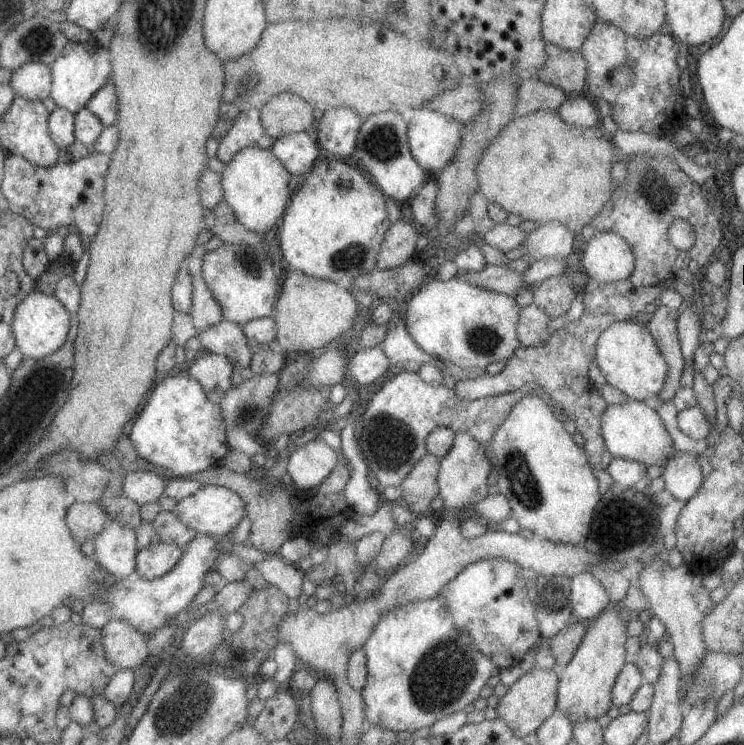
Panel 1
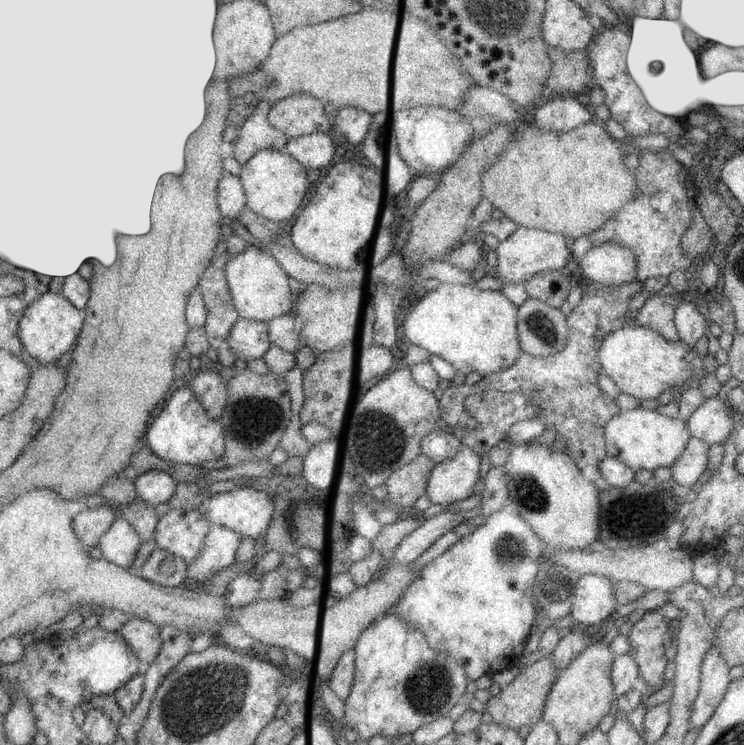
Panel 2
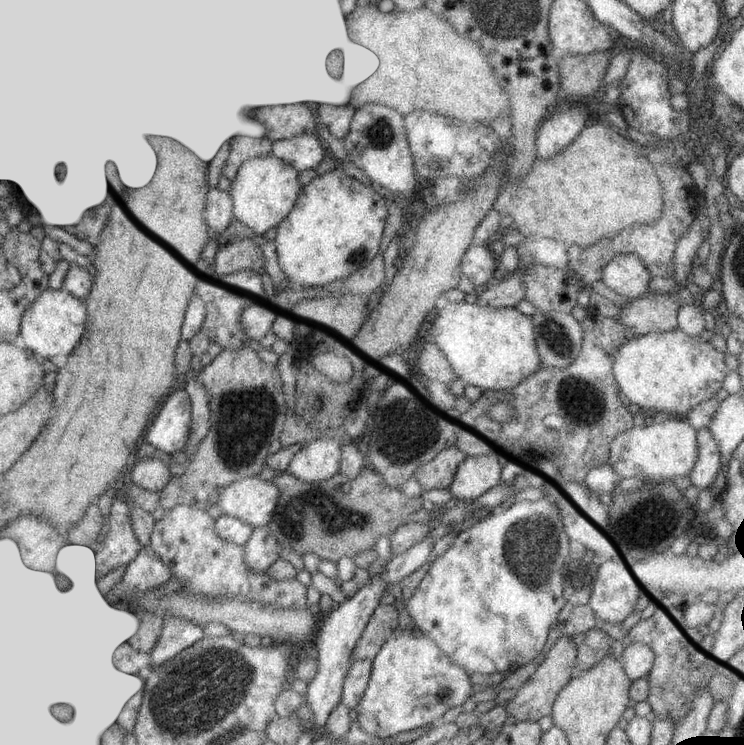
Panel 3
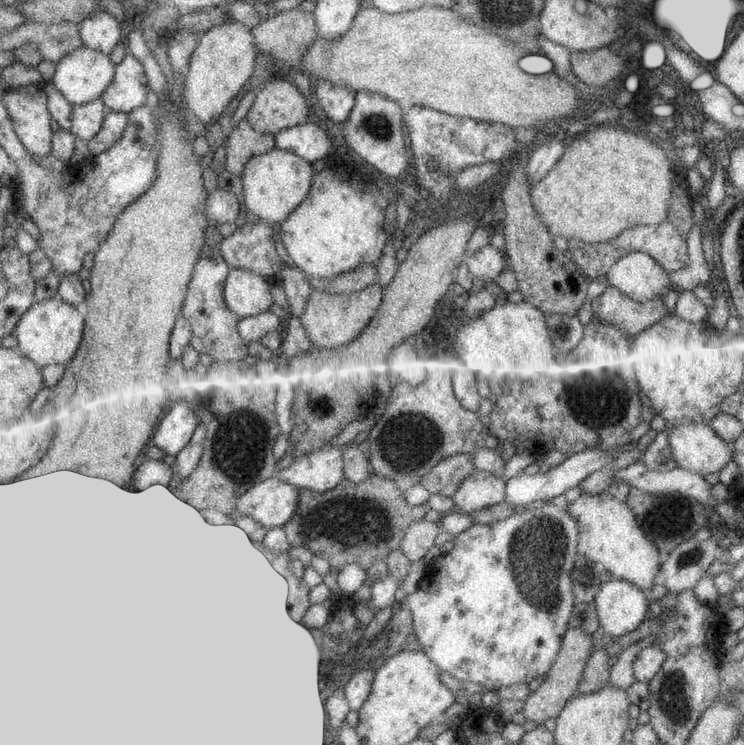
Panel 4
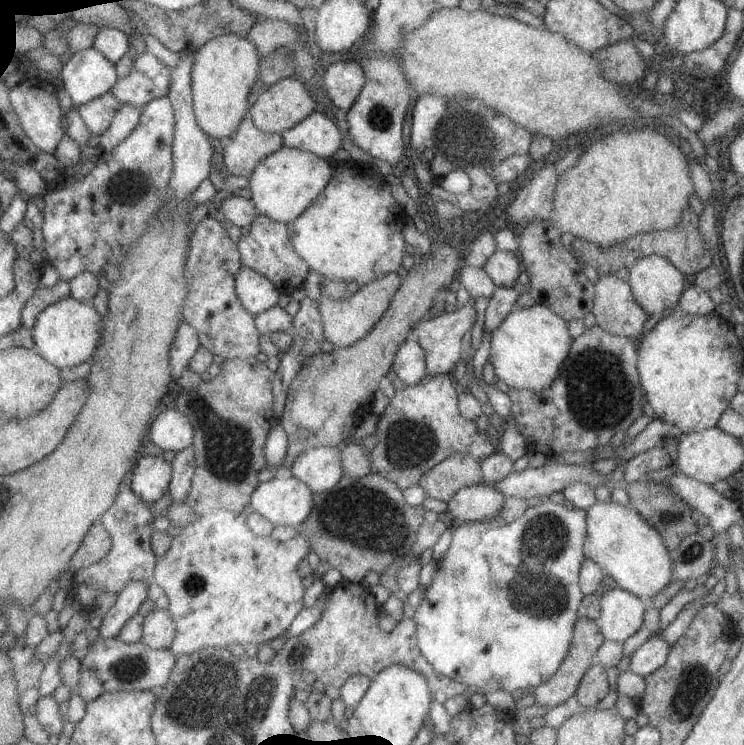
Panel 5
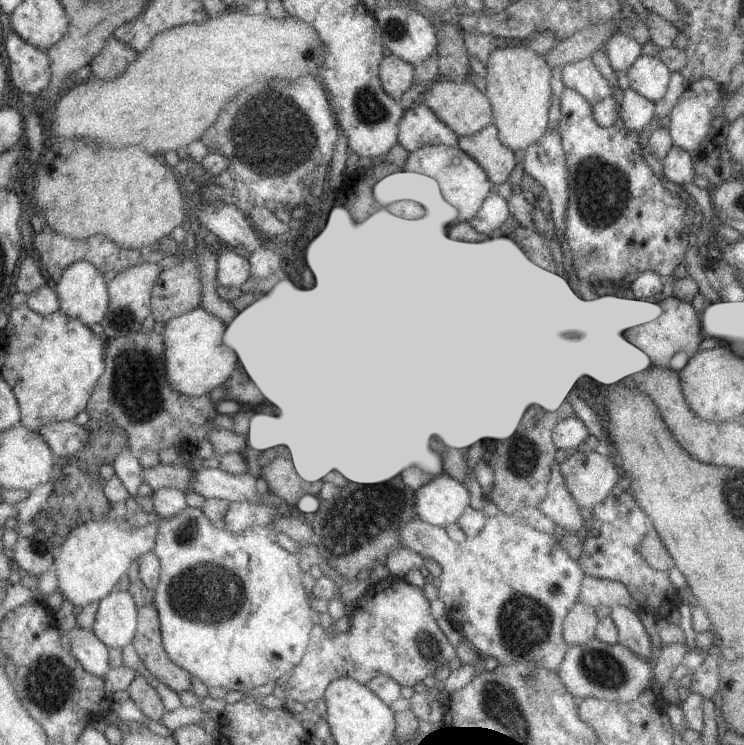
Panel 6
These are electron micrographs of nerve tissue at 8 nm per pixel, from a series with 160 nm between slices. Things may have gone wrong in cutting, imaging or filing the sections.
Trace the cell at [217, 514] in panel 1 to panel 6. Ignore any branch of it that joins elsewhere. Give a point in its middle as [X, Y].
[444, 501]

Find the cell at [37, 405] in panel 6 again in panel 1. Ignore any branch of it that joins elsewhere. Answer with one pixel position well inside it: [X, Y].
[626, 354]

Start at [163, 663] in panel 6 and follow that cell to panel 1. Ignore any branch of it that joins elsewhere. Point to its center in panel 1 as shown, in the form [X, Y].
[532, 699]

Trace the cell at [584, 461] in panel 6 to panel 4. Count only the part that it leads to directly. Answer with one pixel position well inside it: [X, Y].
[151, 479]

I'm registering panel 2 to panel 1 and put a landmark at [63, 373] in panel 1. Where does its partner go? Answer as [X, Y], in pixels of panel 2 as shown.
[70, 374]

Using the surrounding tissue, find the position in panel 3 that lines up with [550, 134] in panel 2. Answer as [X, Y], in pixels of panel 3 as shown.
[554, 139]

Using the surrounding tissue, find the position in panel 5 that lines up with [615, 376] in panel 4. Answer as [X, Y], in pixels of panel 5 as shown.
[610, 380]

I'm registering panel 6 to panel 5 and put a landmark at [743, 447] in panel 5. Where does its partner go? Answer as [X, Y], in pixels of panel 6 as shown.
[0, 447]

